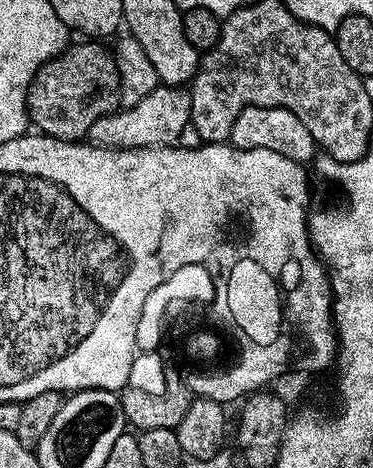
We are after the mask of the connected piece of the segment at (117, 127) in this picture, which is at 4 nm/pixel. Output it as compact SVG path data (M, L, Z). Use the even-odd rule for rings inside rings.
M159 86L136 107L115 110L109 116L92 122L88 140L99 148L129 148L132 142L136 142L139 148L160 148L177 145L182 131L190 127L189 91L182 86Z

